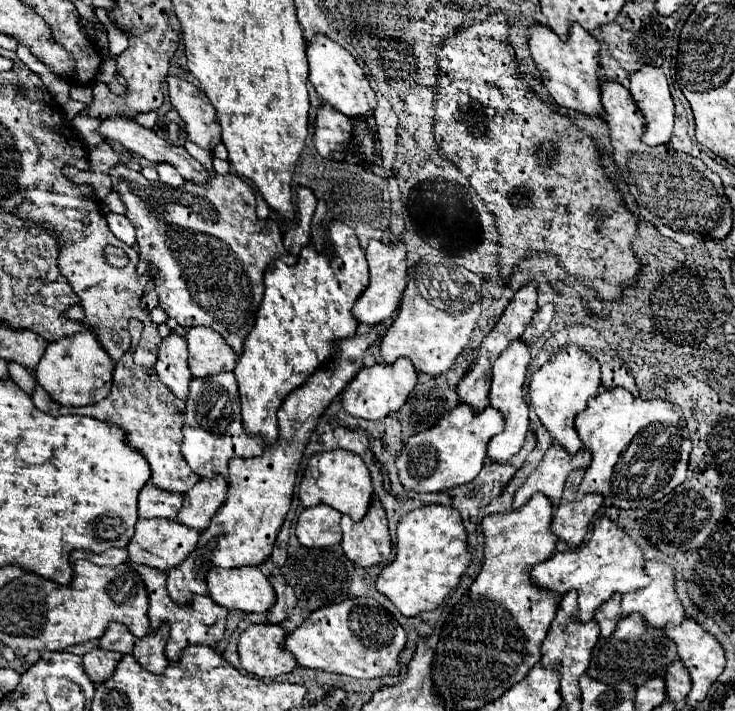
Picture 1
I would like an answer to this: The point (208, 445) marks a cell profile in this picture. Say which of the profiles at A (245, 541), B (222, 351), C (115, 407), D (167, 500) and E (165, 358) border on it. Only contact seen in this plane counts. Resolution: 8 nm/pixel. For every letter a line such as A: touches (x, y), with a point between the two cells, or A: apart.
A: touches (241, 457)
B: touches (212, 376)
C: touches (180, 444)
D: apart
E: touches (189, 389)

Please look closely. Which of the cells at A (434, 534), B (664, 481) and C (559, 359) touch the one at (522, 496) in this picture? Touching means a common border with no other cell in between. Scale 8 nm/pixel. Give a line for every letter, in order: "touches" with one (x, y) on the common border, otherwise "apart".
A: apart
B: touches (591, 456)
C: touches (566, 448)

